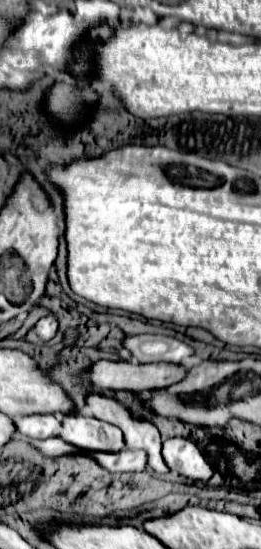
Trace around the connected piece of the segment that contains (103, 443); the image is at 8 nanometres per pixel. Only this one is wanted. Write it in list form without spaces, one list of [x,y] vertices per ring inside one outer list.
[[[81,414],[63,416],[59,438],[87,452],[119,452],[125,448],[123,434],[121,430],[117,430],[117,426]]]

